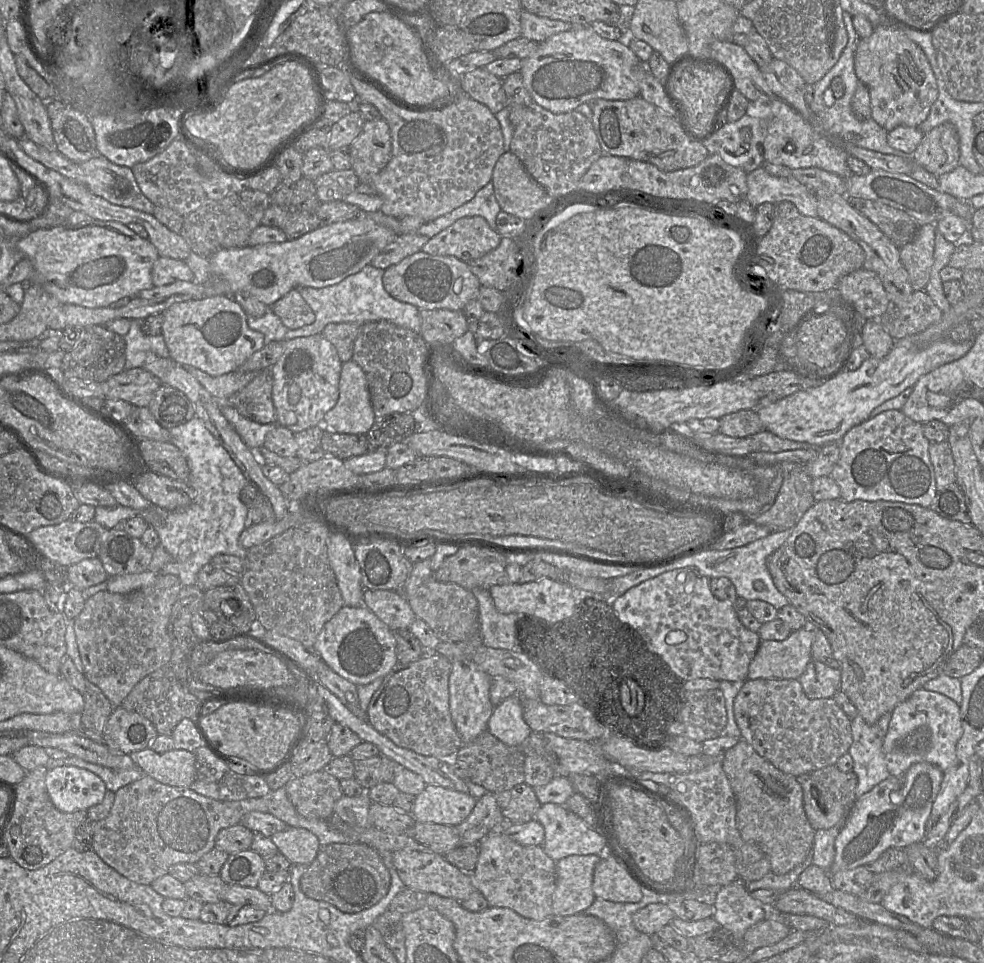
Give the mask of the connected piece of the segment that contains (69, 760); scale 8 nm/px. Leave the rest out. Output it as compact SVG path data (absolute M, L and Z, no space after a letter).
M70 755L65 759L49 759L45 767L50 770L54 767L62 765L73 765L89 770L98 775L105 783L107 790L116 792L123 786L126 786L140 778L145 774L136 766L128 770L115 770L98 764L87 762L77 756Z

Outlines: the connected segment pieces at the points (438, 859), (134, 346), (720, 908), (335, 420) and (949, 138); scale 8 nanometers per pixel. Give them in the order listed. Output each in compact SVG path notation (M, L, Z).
M400 850L392 853L392 859L404 885L415 891L434 893L461 902L477 890L472 875L450 864L444 855L426 851Z
M131 319L131 325L125 334L125 369L143 368L147 353L158 357L169 357L169 351L162 334L146 335L141 330L142 319Z
M738 878L718 890L712 917L725 931L731 931L735 947L740 947L745 932L764 920L763 905L751 897L746 883Z
M352 359L344 362L339 381L339 398L323 418L323 429L331 433L365 434L375 422L367 380Z
M945 122L925 133L911 155L912 160L935 176L951 172L959 165L959 135L956 127Z

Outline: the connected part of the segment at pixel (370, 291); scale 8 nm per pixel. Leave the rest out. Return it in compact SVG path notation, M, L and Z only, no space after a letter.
M368 264L359 272L347 276L334 285L323 288L293 288L299 289L301 296L315 314L315 321L310 325L297 329L288 329L285 334L285 340L320 334L328 323L355 322L364 324L379 320L385 320L420 333L419 308L392 297L383 286L383 274L383 269Z

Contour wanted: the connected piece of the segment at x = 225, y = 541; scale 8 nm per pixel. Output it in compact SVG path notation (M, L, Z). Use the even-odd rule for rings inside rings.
M197 416L168 430L170 434L169 442L174 444L187 460L190 471L187 484L194 490L195 498L188 507L169 512L163 523L154 527L158 533L160 545L173 557L173 561L166 564L160 574L176 575L179 577L182 586L191 586L196 585L200 569L210 563L216 555L228 554L245 560L248 550L240 545L239 537L245 529L244 523L249 508L241 501L240 493L248 480L232 460L227 450Z

